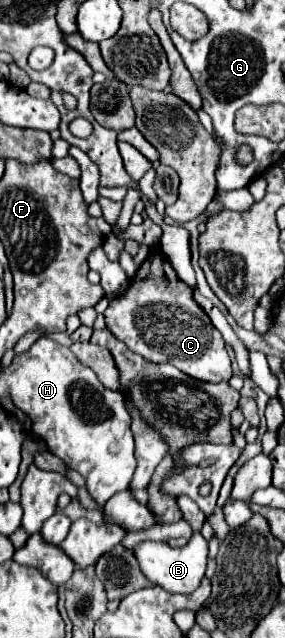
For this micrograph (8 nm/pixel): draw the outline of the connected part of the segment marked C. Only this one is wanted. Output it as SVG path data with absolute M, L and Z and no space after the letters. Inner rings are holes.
M157 243L149 247L147 259L137 269L125 293L113 299L103 315L109 331L141 357L153 363L171 363L199 381L221 383L231 379L231 359L221 333L213 327L203 307L193 299L193 287L177 277ZM161 319L169 319L169 325L159 323Z

